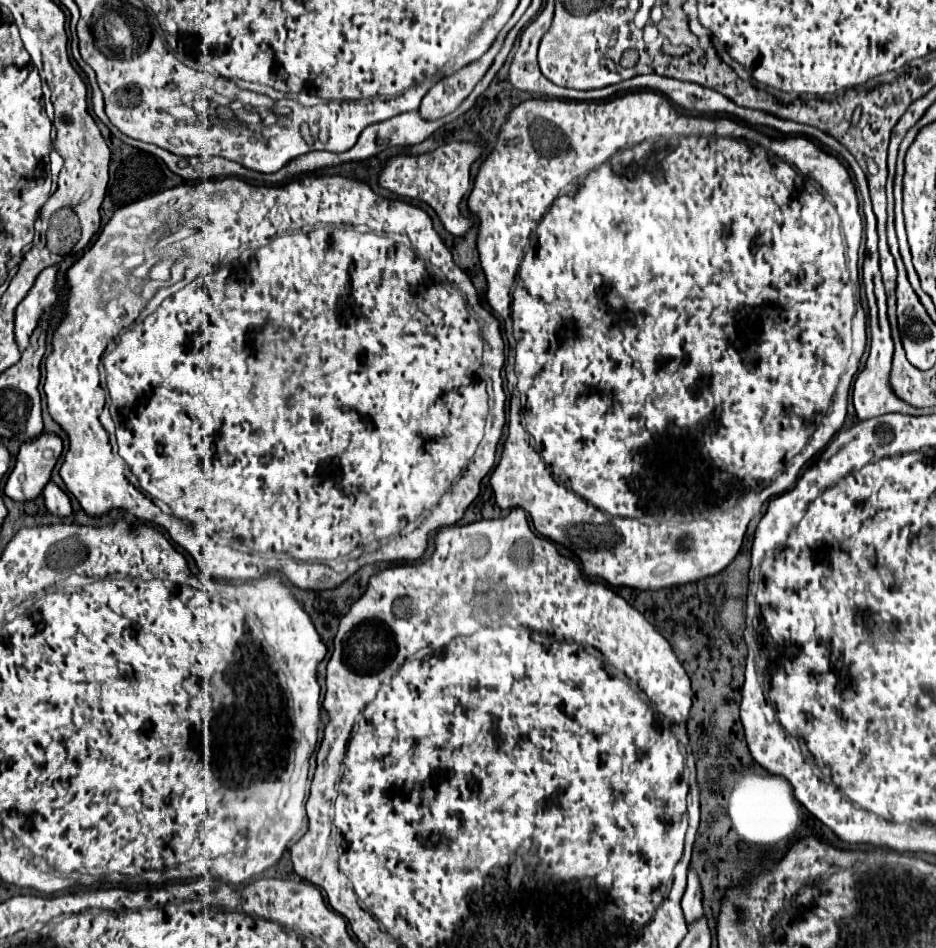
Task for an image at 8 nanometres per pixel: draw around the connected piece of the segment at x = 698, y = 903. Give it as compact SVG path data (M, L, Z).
M692 868L688 870L688 886L682 896L682 910L684 910L686 922L692 922L702 914L702 886L700 886L698 874L692 872Z

